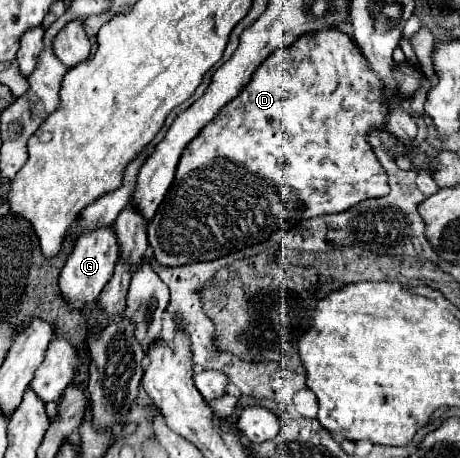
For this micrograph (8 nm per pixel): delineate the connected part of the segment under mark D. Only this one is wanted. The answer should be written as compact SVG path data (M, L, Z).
M327 29L327 31L317 31L315 35L303 35L299 37L291 47L281 47L279 51L271 53L261 67L255 71L251 83L231 101L223 111L199 133L195 143L187 147L181 155L175 181L169 187L163 205L159 205L159 211L155 213L153 221L147 225L147 235L149 235L149 245L153 247L153 255L159 265L165 267L175 267L175 265L185 265L185 263L195 263L195 261L213 261L217 257L225 257L231 253L237 253L245 247L253 247L257 243L267 241L271 235L289 231L297 227L297 223L319 217L319 215L331 215L331 213L341 213L347 211L349 207L371 199L371 197L383 197L389 193L387 185L387 175L377 161L367 137L371 131L381 129L389 119L389 99L383 91L383 83L379 75L371 69L367 59L361 55L361 49L353 39L337 29Z

